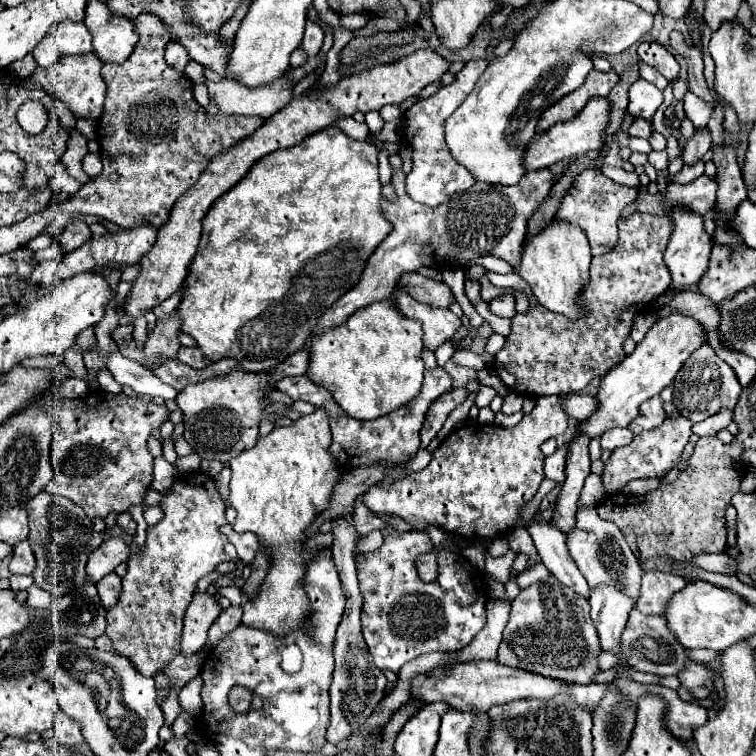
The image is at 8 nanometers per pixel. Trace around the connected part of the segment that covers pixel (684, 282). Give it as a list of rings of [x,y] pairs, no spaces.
[[[675,207],[671,211],[671,221],[673,221],[673,233],[665,251],[665,261],[673,277],[671,289],[687,289],[691,283],[697,283],[699,277],[703,277],[703,273],[707,271],[707,261],[713,245],[711,245],[711,237],[703,229],[701,215],[683,207]]]

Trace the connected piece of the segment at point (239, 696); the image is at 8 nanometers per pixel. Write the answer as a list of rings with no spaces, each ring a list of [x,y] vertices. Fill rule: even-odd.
[[[231,689],[229,705],[231,705],[233,713],[247,713],[249,705],[251,705],[251,691],[247,691],[247,689]]]

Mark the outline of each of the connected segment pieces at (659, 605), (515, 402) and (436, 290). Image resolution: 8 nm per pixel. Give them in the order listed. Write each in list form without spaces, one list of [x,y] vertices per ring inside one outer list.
[[[645,573],[641,581],[641,597],[637,609],[647,615],[663,615],[669,599],[687,585],[681,577],[671,577],[669,573]]]
[[[511,391],[511,393],[503,399],[503,407],[501,407],[501,411],[503,411],[505,415],[513,415],[513,413],[521,411],[523,401],[525,401],[525,395],[519,395],[519,393],[513,393],[513,391]]]
[[[409,273],[401,277],[399,285],[409,289],[411,297],[419,299],[425,305],[447,309],[451,303],[455,303],[453,291],[443,281],[433,281],[429,277],[423,277],[421,273]]]

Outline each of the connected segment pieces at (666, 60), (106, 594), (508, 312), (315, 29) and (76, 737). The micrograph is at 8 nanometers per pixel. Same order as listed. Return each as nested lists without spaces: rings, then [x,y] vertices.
[[[643,41],[637,49],[639,59],[645,61],[647,65],[655,67],[667,81],[675,81],[679,75],[679,63],[675,61],[675,57],[659,43],[647,43]]]
[[[109,573],[107,577],[103,577],[103,581],[97,583],[99,589],[99,597],[105,605],[105,609],[109,609],[111,605],[115,605],[119,593],[121,593],[121,577],[117,573]]]
[[[499,295],[489,303],[489,307],[499,317],[507,317],[507,319],[515,317],[515,297],[513,295]]]
[[[307,21],[305,37],[303,37],[301,47],[307,51],[309,57],[313,57],[313,55],[317,55],[321,51],[321,45],[323,45],[323,29],[315,21]]]
[[[57,711],[53,729],[55,729],[57,741],[65,747],[75,747],[75,745],[83,743],[83,733],[79,729],[79,723],[71,721],[71,717],[67,717],[63,711]]]

